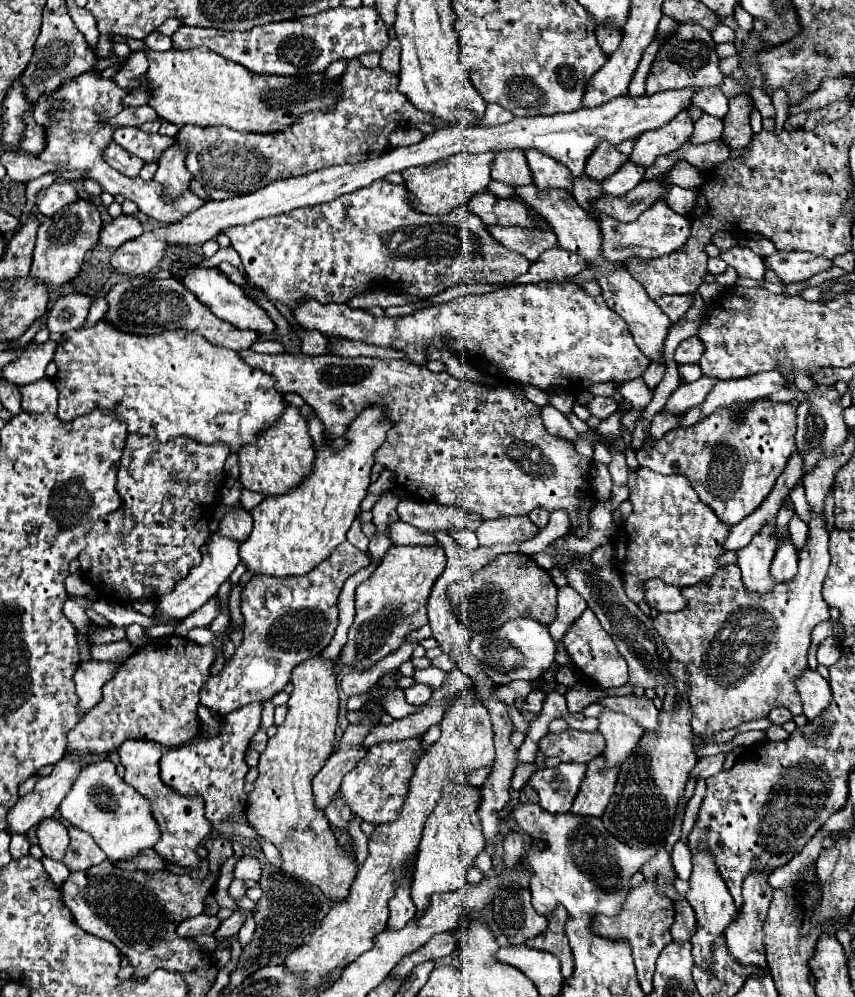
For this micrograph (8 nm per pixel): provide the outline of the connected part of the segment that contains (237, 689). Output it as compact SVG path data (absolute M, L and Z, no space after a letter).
M343 542L333 550L317 570L301 576L301 578L251 578L243 586L241 594L241 614L245 618L243 622L243 642L235 648L235 654L225 660L225 666L219 674L209 676L205 686L201 688L201 704L205 704L213 714L229 714L243 704L249 702L263 702L273 698L277 692L285 688L285 684L291 678L291 672L301 662L319 656L325 646L329 646L335 628L337 628L337 598L345 584L345 580L355 574L357 570L365 568L369 564L369 558L365 552L355 548L349 542Z

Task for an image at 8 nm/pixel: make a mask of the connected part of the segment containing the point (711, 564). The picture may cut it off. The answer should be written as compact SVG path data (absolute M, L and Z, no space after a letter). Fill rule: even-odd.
M641 468L637 472L637 488L629 494L633 514L627 518L615 542L617 568L623 576L625 594L631 602L643 600L643 582L659 578L671 586L693 586L715 574L717 558L723 554L723 542L729 526L717 520L715 512L701 504L697 492L681 474L661 476Z

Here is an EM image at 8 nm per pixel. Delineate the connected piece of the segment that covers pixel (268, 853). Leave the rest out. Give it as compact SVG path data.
M261 840L262 851L267 858L267 860L276 868L280 869L281 866L281 856L278 849L271 843Z

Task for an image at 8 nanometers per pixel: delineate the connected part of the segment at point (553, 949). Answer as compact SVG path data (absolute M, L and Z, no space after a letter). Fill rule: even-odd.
M557 906L557 910L553 910L553 914L549 916L549 926L543 934L539 934L537 938L529 938L529 942L525 942L531 948L539 948L539 950L547 950L551 954L555 954L561 960L561 974L563 978L569 978L573 974L573 956L571 956L571 948L565 936L565 922L567 922L569 914L565 910L565 906Z

